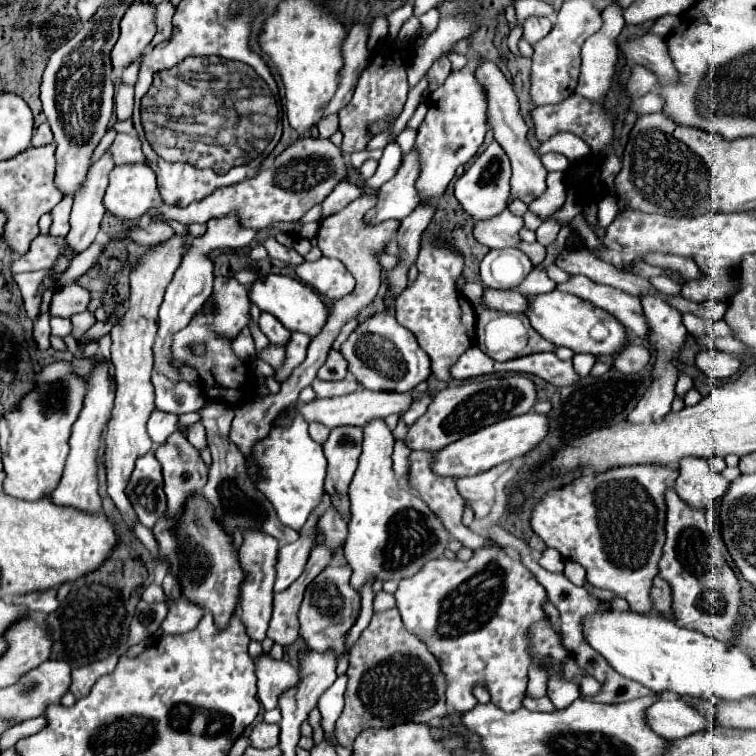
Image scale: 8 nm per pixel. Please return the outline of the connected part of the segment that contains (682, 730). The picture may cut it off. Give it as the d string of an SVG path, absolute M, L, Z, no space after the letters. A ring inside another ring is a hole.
M681 698L657 700L647 708L645 722L665 740L683 738L711 726L711 718L701 716L691 704L683 702Z

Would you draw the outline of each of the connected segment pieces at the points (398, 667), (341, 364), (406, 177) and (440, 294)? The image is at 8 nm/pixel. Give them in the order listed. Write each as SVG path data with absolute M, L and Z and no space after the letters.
M397 608L373 614L371 624L349 652L347 676L345 708L335 724L341 746L353 746L355 738L367 728L391 728L403 722L427 724L447 714L447 676L427 646L405 630Z
M331 348L325 366L319 368L317 378L321 378L321 380L343 380L345 376L347 376L347 362L337 350Z
M415 148L403 156L403 164L397 174L385 182L377 192L377 206L367 212L369 224L379 224L385 220L403 220L421 202L419 190L415 186L419 178L419 154Z
M429 240L421 246L415 266L419 270L417 280L395 300L397 320L415 334L419 346L431 358L431 374L441 382L451 382L451 366L475 344L475 308L455 286L463 270L463 258Z

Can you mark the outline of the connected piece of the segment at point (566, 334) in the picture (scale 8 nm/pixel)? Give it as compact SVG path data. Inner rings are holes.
M553 290L553 292L547 292L547 294L531 294L531 296L527 296L527 304L529 306L525 310L525 316L529 318L531 326L545 340L553 342L555 346L571 348L575 354L577 352L589 352L593 356L599 356L599 354L617 354L623 348L625 340L627 340L625 328L611 314L607 314L605 310L597 308L595 304L591 304L591 302L579 298L579 296ZM595 324L603 324L609 330L609 336L605 340L601 340L601 342L595 342L589 336L589 330Z

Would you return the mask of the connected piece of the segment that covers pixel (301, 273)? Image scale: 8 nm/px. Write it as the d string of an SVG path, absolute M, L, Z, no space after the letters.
M321 258L317 262L303 262L295 268L301 282L309 284L319 294L327 296L329 300L339 300L355 288L355 278L343 266L343 262L335 258Z

